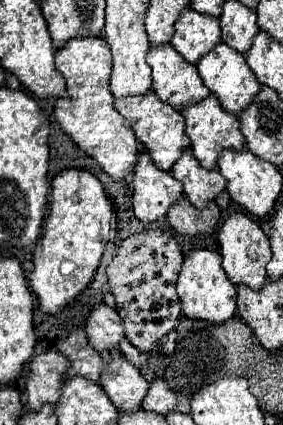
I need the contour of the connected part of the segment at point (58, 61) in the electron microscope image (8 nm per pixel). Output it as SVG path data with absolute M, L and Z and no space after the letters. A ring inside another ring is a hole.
M105 38L69 40L65 48L55 52L55 66L67 80L69 94L69 98L59 98L55 102L57 122L87 156L95 158L103 172L107 172L115 182L123 182L135 170L139 144L133 130L123 124L123 116L113 106L115 98L109 92L111 58Z

